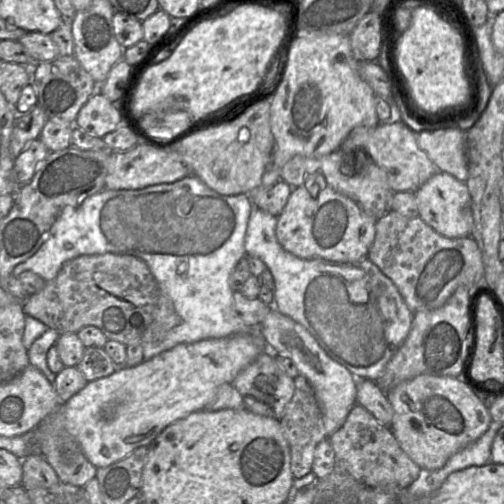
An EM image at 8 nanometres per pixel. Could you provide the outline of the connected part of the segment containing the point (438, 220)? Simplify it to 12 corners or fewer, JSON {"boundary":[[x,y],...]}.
{"boundary":[[437,171],[414,194],[418,216],[447,238],[470,237],[465,182]]}

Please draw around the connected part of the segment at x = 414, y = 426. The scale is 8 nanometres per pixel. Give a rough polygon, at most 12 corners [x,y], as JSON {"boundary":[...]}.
{"boundary":[[418,375],[386,392],[390,429],[440,469],[488,430],[479,391]]}

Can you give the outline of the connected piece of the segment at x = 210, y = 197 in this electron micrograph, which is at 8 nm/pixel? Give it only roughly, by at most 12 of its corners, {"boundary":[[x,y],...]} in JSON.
{"boundary":[[194,175],[64,207],[12,275],[143,260],[143,361],[255,335],[229,284],[253,203]]}

